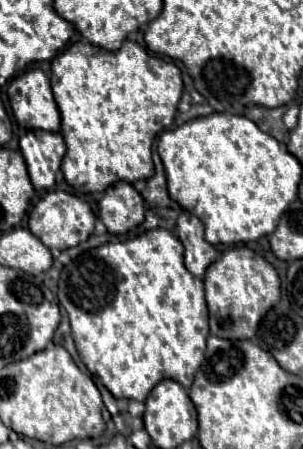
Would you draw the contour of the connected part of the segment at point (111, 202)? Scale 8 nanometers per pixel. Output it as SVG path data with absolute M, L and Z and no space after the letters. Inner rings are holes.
M116 182L104 192L98 216L110 234L124 234L144 222L144 198L128 182Z

